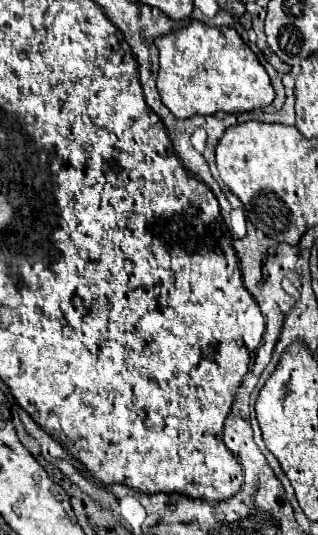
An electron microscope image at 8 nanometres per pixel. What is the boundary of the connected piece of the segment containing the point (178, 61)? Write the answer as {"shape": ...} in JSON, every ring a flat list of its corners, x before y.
{"shape":[[192,20,188,26,178,28,166,36,156,38,156,46,160,52,160,70,158,70,158,92,162,102,174,112,176,118,190,116,210,116,216,112,248,112,254,108,266,108,274,100,274,88,256,54,242,42,238,32,230,26,208,26,200,20]]}

